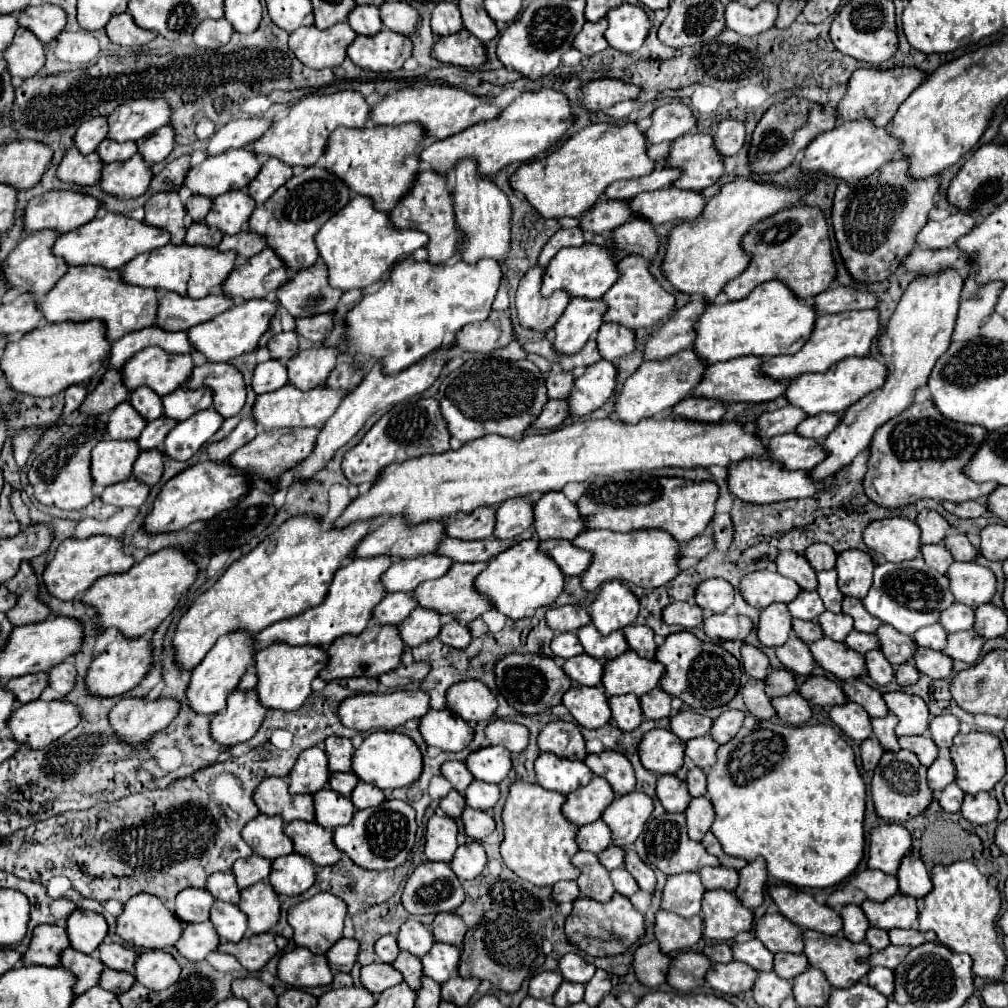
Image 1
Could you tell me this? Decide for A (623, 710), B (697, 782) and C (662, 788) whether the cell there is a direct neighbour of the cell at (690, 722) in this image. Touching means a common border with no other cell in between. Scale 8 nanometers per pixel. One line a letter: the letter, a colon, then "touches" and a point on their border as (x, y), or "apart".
A: apart
B: apart
C: apart

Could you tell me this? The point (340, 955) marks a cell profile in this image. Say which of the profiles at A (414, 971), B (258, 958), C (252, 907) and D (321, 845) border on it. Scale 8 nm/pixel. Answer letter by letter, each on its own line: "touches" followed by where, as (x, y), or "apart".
A: apart
B: apart
C: apart
D: apart

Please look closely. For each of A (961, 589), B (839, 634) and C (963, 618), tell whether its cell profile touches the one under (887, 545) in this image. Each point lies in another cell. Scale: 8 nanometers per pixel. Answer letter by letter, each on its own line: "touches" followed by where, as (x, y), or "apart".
A: apart
B: apart
C: apart

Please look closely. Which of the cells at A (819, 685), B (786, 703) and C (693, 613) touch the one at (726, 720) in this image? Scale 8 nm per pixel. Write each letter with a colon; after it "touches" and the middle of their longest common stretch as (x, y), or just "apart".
A: apart
B: apart
C: apart

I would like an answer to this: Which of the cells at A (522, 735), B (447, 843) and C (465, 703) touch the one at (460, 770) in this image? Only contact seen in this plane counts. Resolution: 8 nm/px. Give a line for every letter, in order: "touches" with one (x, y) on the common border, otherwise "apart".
A: apart
B: apart
C: apart

